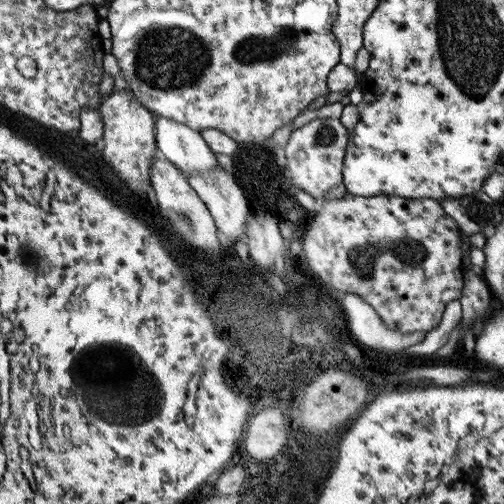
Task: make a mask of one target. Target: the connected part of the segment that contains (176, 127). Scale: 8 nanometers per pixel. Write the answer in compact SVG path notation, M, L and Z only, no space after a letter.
M156 116L155 120L158 152L186 177L190 173L207 173L220 168L220 162L204 140L202 132L194 131L164 116Z

